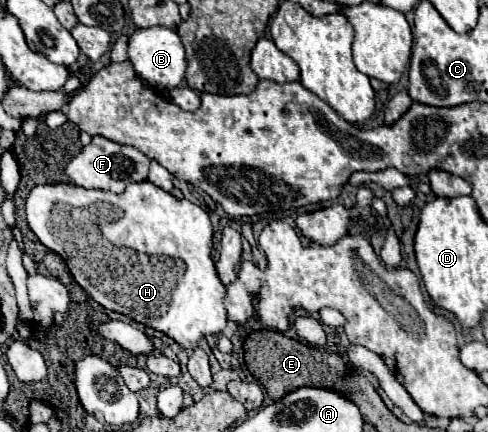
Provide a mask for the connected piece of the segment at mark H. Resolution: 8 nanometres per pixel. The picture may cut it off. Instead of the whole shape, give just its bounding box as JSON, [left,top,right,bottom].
[26,181,226,349]

